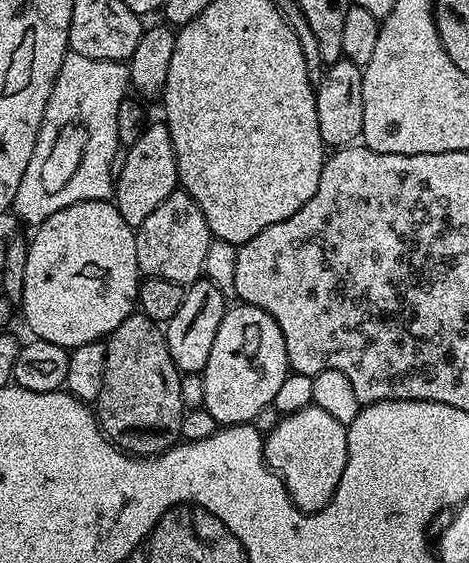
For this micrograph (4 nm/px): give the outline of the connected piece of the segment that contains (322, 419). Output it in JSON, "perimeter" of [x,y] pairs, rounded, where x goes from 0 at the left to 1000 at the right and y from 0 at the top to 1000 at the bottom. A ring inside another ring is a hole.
{"perimeter":[[[672,718],[610,735],[563,778],[559,806],[576,835],[603,853],[625,895],[650,913],[687,908],[712,883],[740,822],[742,760]]]}

